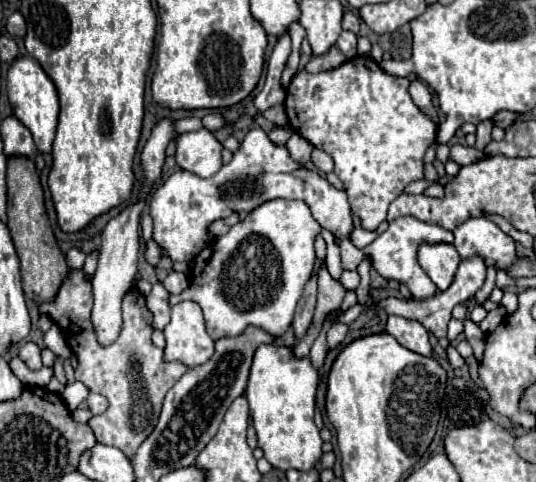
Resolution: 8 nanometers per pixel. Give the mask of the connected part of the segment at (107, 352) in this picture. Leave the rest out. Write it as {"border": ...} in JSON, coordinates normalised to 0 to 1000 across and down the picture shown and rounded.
{"border":[[[129,558],[103,620],[76,629],[73,649],[88,654],[114,683],[125,716],[144,741],[140,786],[155,790],[170,811],[196,820],[203,832],[196,857],[174,861],[166,869],[166,886],[174,890],[177,911],[185,919],[226,932],[233,948],[244,952],[256,927],[289,890],[308,815],[334,790],[349,761],[341,761],[341,753],[312,753],[304,745],[304,724],[285,716],[285,662],[282,645],[274,645],[267,608],[256,600],[237,604],[229,616],[226,691],[218,707],[200,720],[185,720],[185,707],[177,703],[177,678],[170,678],[170,629],[170,575],[155,558]]]}

